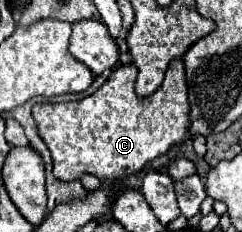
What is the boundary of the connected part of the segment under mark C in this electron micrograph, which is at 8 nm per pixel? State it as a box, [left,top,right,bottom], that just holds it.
[32,59,188,181]

